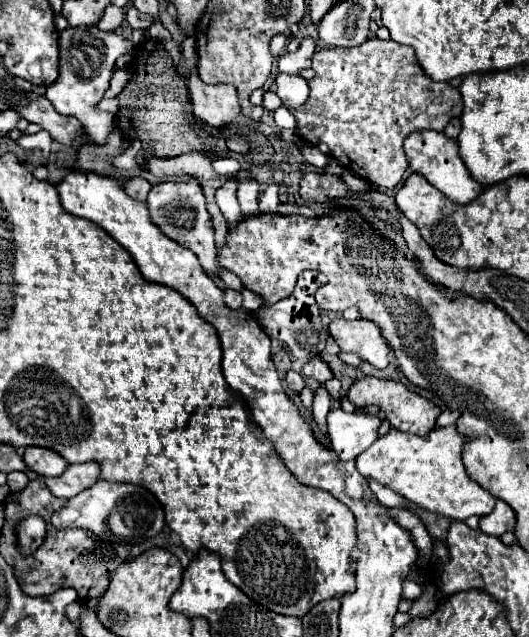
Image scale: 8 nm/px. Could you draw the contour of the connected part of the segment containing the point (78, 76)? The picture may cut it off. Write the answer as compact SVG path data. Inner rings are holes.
M67 27L59 31L59 77L53 85L47 87L45 97L53 107L63 115L73 115L89 131L95 143L107 143L109 135L115 131L115 114L95 111L95 105L103 99L105 89L109 87L111 69L115 59L133 49L133 39L123 37L115 31L101 31L97 27Z

